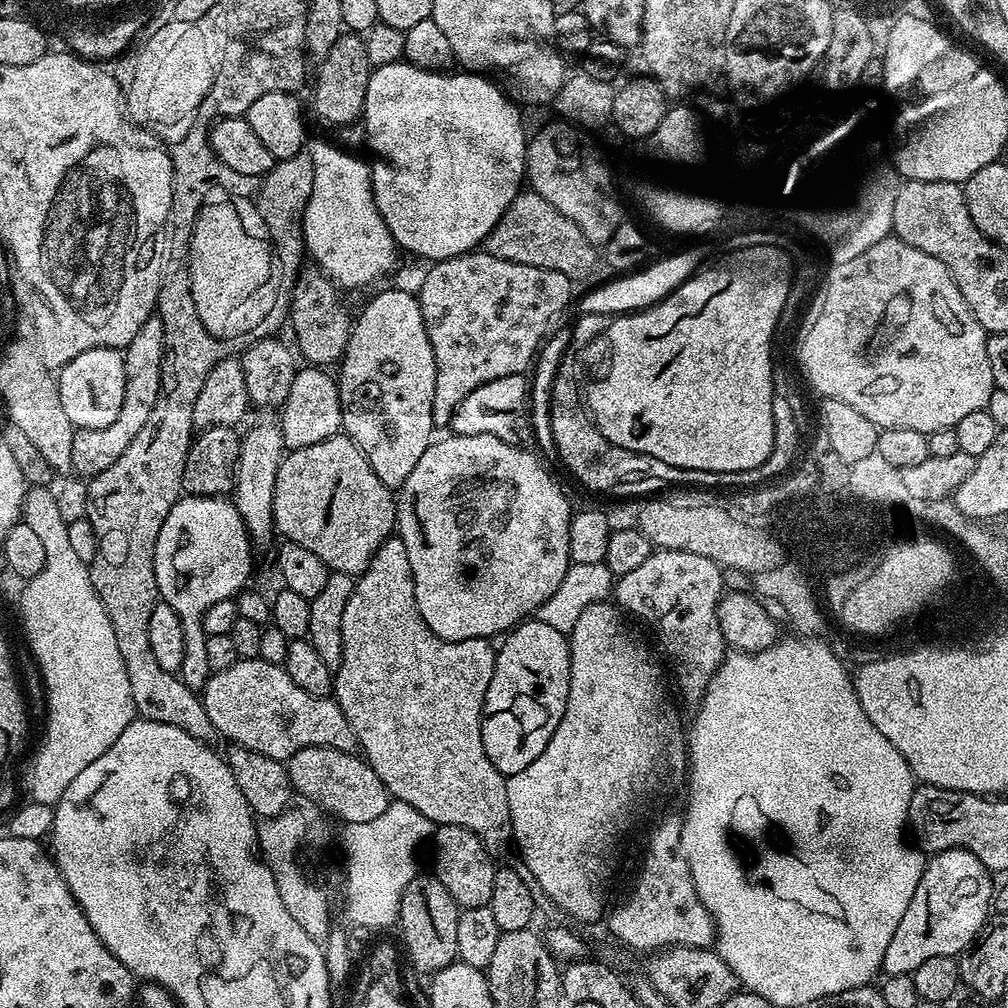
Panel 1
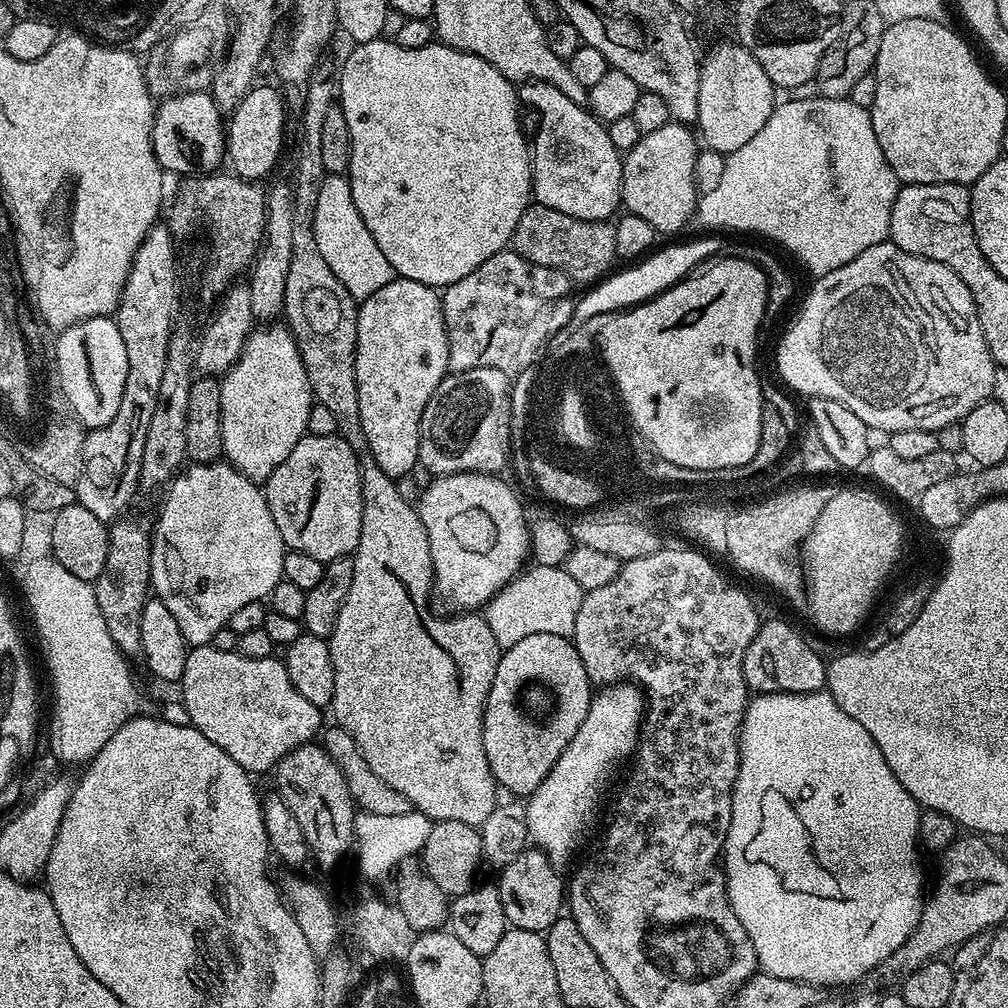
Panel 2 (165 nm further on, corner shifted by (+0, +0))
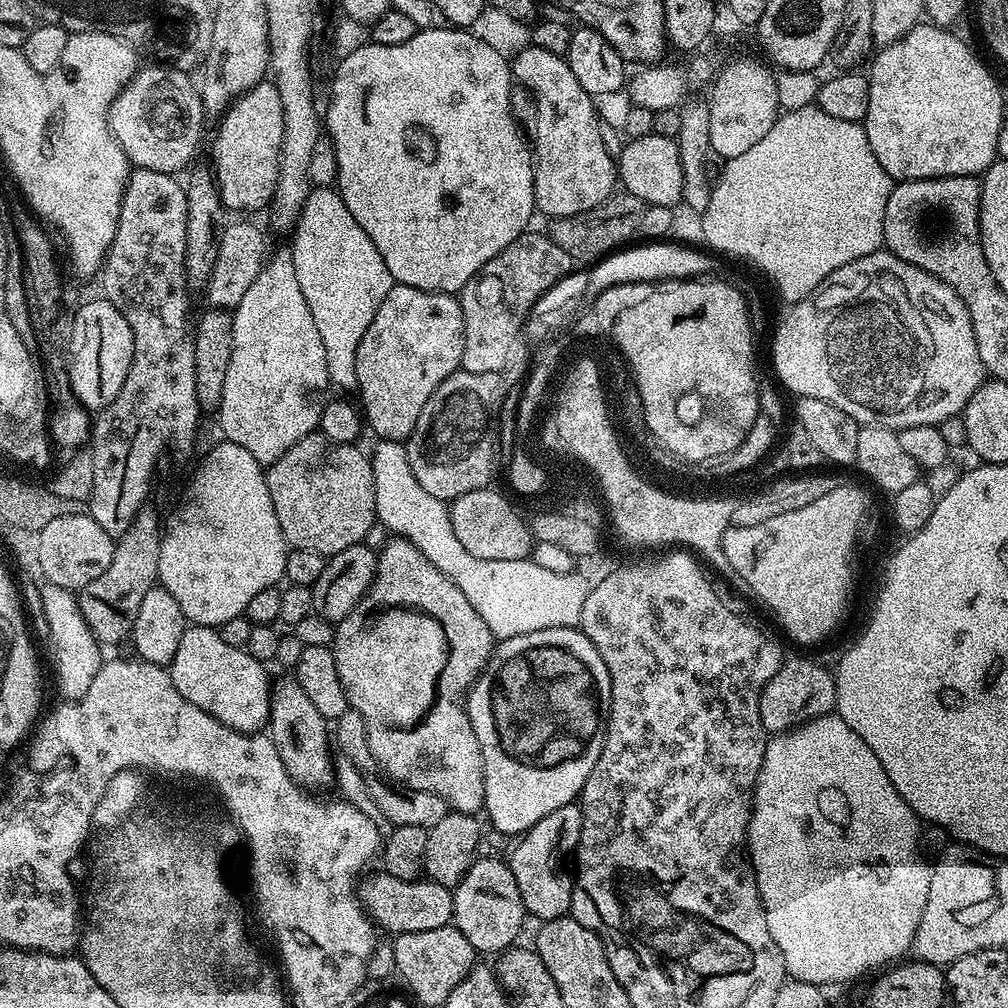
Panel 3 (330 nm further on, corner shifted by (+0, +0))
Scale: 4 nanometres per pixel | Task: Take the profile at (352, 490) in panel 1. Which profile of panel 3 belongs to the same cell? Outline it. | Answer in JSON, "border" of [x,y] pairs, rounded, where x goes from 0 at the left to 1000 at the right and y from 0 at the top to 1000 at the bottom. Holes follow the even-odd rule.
{"border":[[[320,431],[300,435],[280,454],[265,461],[264,471],[268,494],[272,498],[272,510],[276,510],[276,522],[287,545],[312,546],[312,550],[327,553],[343,542],[364,537],[365,527],[374,519],[373,495],[371,494],[371,470],[369,457],[356,448],[353,440],[336,440]]]}

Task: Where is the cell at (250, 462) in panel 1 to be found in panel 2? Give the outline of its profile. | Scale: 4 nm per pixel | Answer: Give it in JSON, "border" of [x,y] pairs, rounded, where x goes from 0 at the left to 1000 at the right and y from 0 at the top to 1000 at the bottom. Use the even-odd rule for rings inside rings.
{"border":[[[270,319],[251,328],[242,341],[238,357],[218,377],[220,387],[220,442],[221,455],[229,459],[240,471],[255,478],[265,476],[280,458],[284,458],[288,446],[306,429],[306,416],[312,400],[310,384],[304,375],[304,363],[296,351],[296,343],[285,324]]]}

